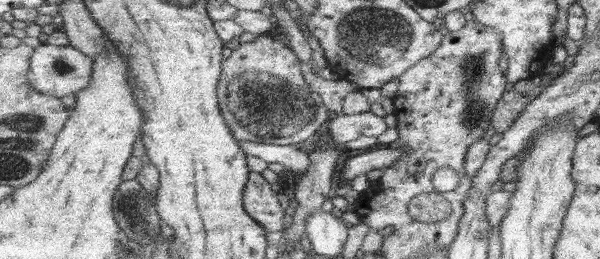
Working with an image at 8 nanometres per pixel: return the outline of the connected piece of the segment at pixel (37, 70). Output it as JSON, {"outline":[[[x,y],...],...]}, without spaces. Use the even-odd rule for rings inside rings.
{"outline":[[[44,43],[35,48],[28,79],[38,92],[62,99],[67,94],[77,95],[90,85],[93,65],[94,60],[74,46],[53,46]]]}

